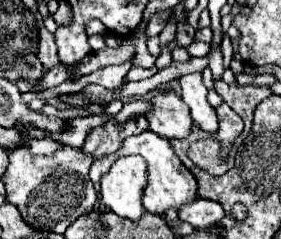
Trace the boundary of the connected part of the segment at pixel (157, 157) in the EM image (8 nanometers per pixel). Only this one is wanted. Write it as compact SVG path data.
M144 132L140 136L130 136L124 140L124 144L118 148L118 150L107 155L101 160L93 162L89 178L92 178L93 183L99 183L100 178L106 174L109 167L121 156L137 155L140 154L144 160L146 160L146 170L148 170L148 184L146 184L146 192L142 192L142 204L148 212L152 214L164 214L168 208L174 208L178 210L182 204L190 202L190 200L196 200L196 190L198 190L198 184L196 184L196 178L192 176L192 172L180 164L180 158L174 154L170 142L154 132Z

